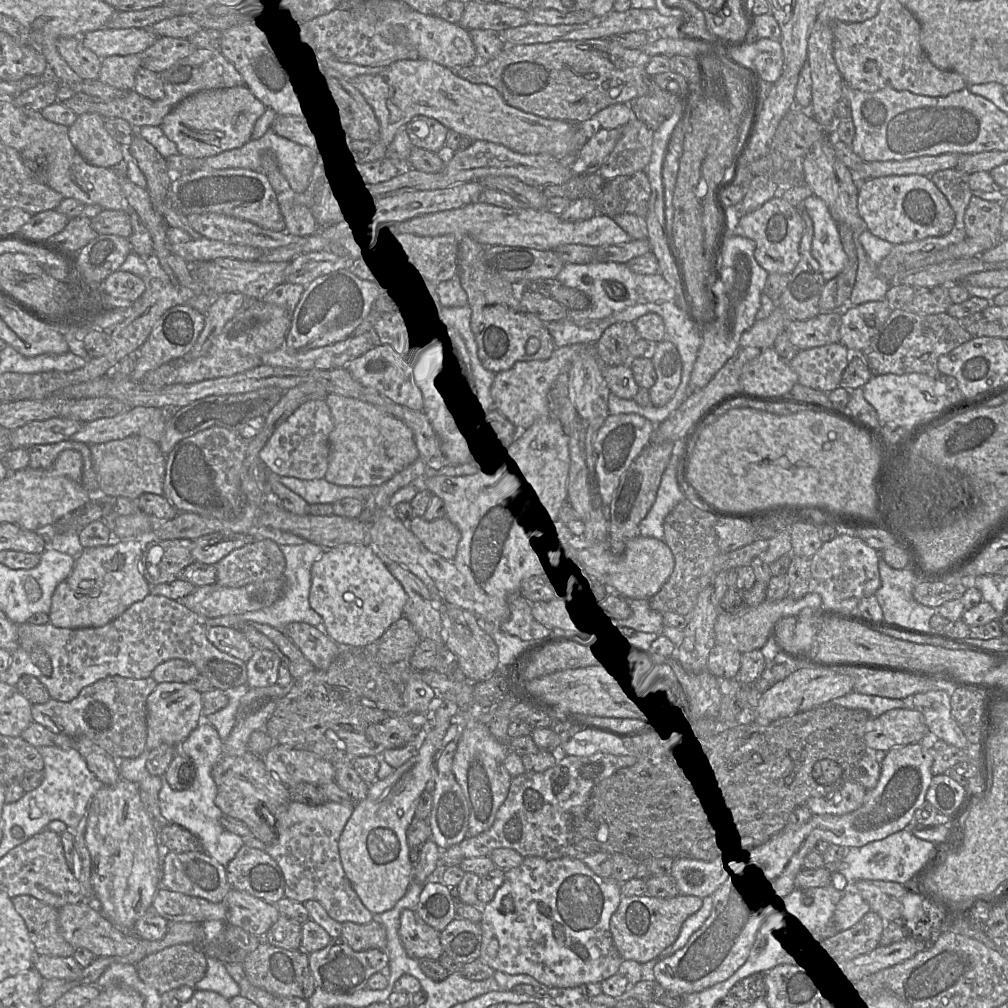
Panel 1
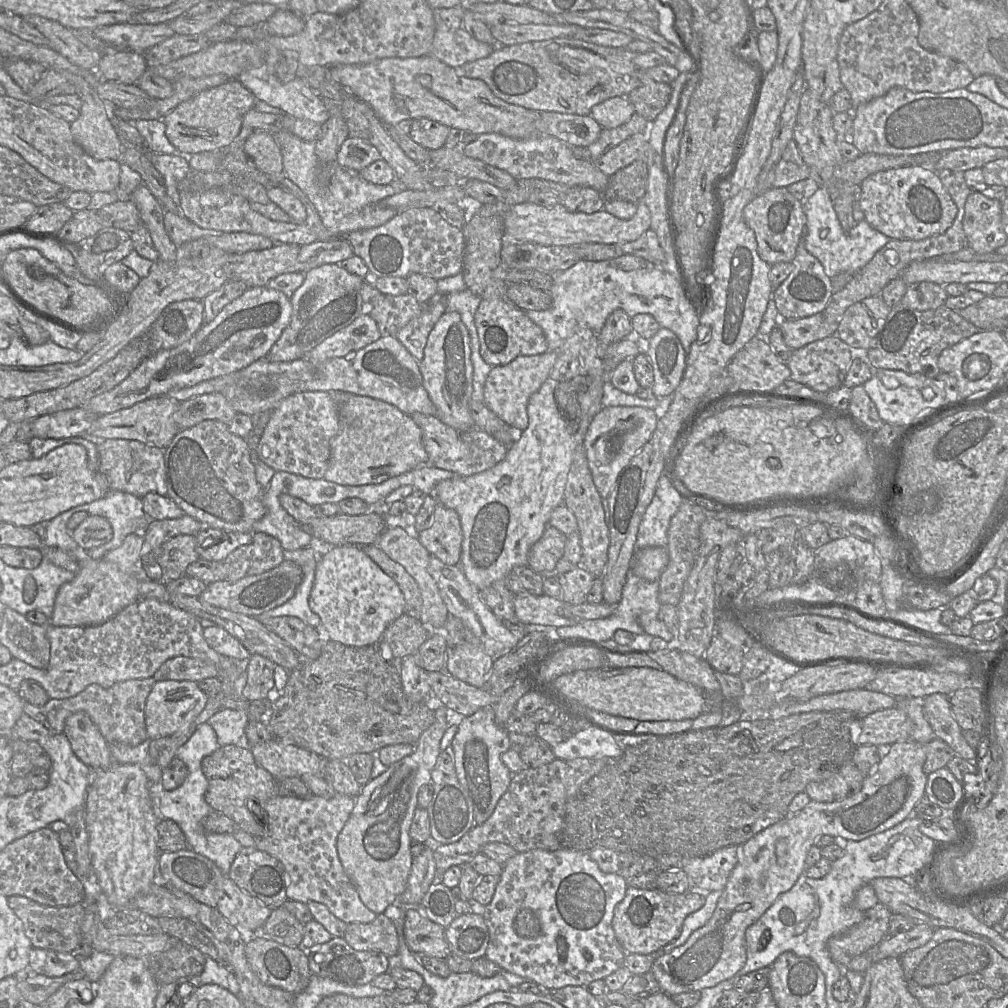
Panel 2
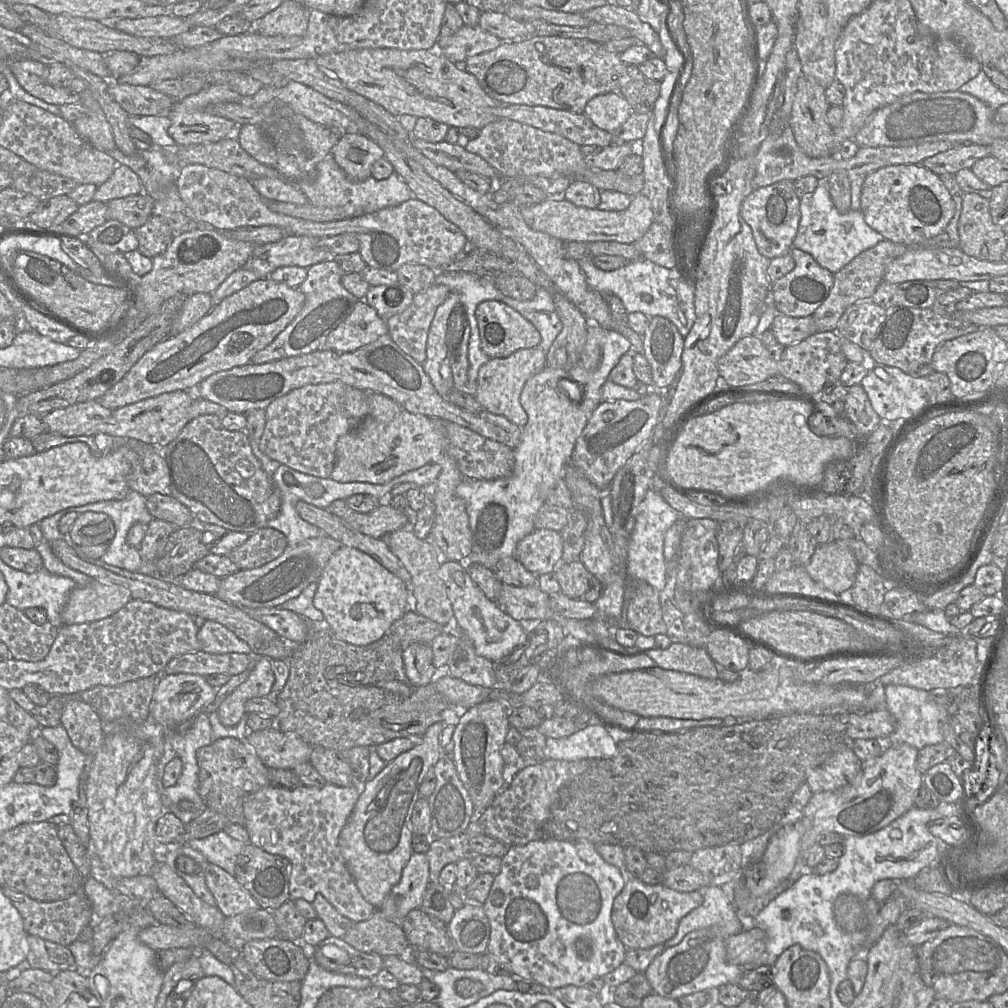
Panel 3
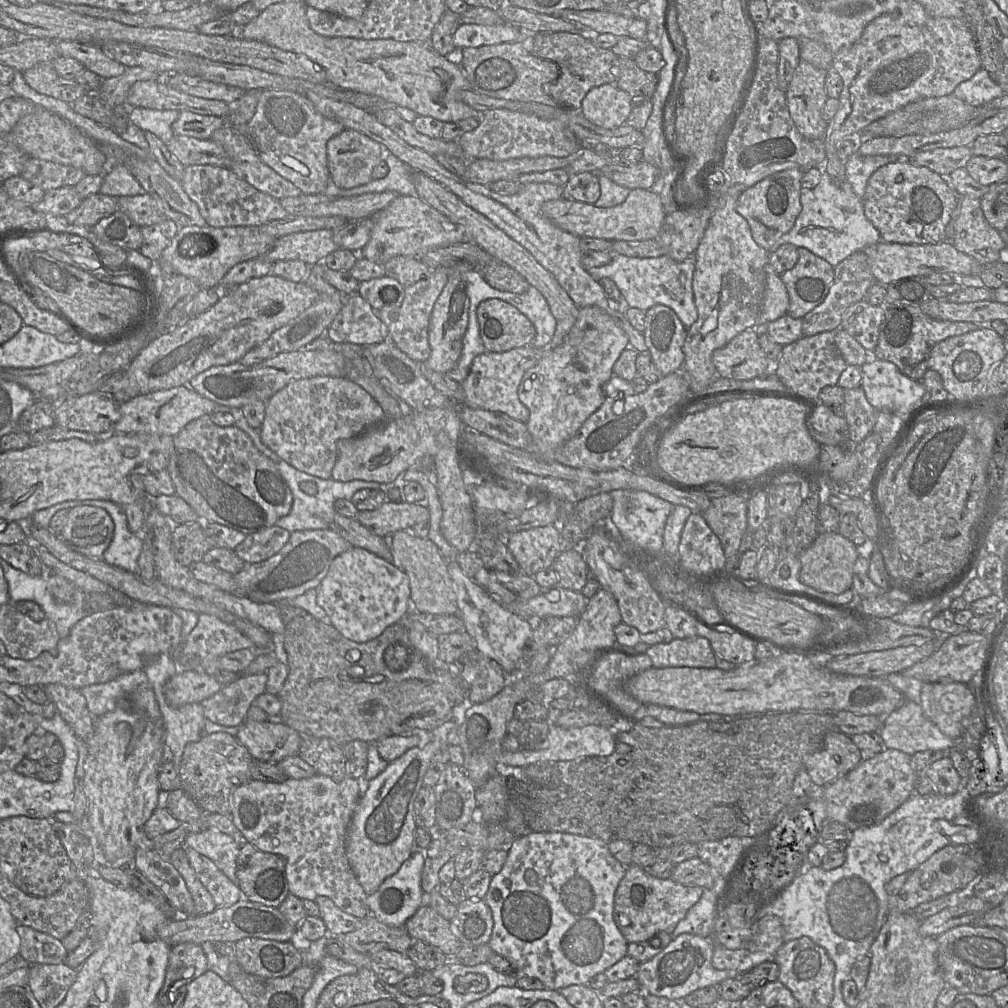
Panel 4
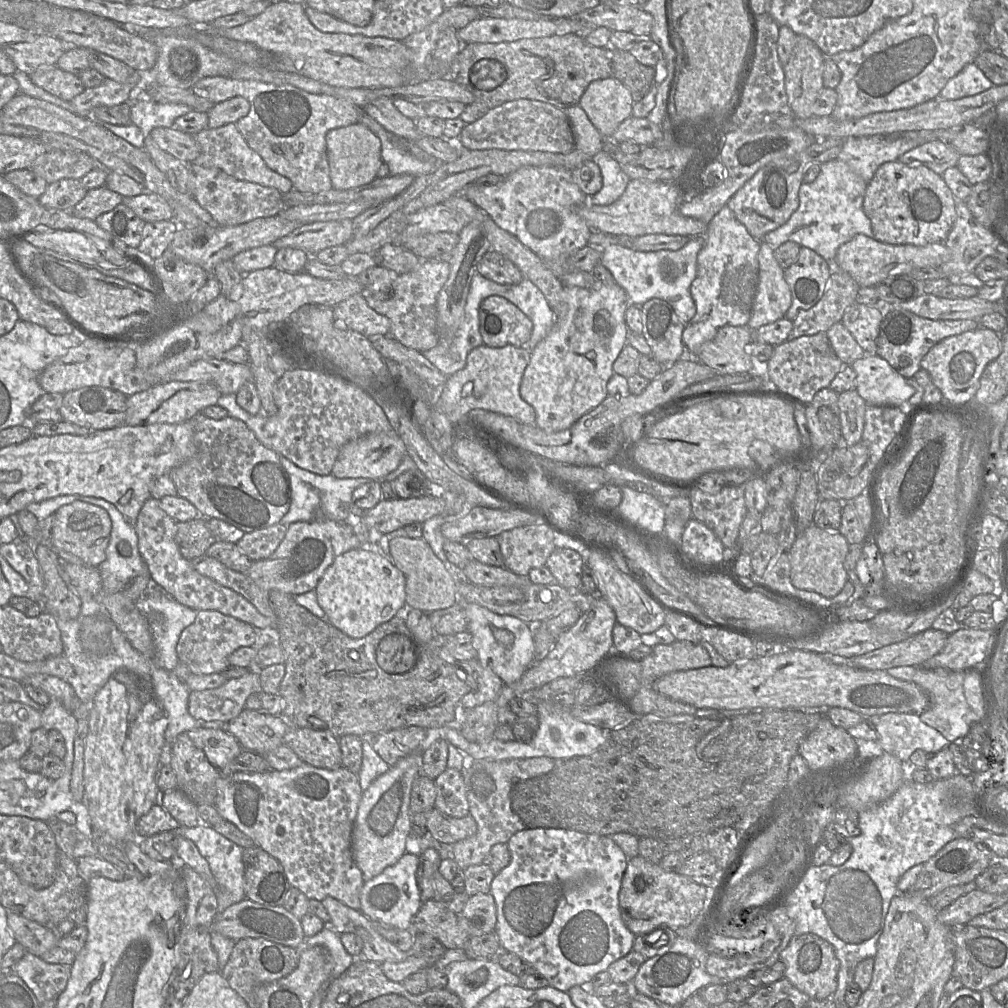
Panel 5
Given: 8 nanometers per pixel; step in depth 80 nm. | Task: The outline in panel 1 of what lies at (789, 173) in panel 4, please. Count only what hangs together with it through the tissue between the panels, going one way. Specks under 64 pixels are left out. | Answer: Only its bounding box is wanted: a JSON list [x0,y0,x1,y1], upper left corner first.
[733,194,804,274]

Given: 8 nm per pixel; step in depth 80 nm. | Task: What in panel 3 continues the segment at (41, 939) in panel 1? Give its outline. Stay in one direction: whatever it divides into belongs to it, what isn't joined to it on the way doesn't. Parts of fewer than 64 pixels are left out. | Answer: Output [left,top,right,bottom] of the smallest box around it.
[3,887,96,947]

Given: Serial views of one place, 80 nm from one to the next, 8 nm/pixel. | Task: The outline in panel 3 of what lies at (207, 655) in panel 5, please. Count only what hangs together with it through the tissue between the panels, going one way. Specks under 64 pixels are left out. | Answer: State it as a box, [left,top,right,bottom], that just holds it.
[197,620,252,656]

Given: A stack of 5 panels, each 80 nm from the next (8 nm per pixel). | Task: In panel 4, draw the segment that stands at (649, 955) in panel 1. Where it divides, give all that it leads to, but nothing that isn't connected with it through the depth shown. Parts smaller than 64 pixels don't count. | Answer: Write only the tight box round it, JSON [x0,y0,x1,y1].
[615,864,703,943]

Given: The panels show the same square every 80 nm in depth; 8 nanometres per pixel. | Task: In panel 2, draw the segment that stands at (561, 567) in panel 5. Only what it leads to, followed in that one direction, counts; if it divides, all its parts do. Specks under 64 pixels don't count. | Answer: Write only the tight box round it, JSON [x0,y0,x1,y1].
[557,566,595,605]

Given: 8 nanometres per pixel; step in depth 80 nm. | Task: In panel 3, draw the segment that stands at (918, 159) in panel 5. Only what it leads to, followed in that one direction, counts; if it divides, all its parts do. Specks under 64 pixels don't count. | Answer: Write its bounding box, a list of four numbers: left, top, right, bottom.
[921,144,989,175]

